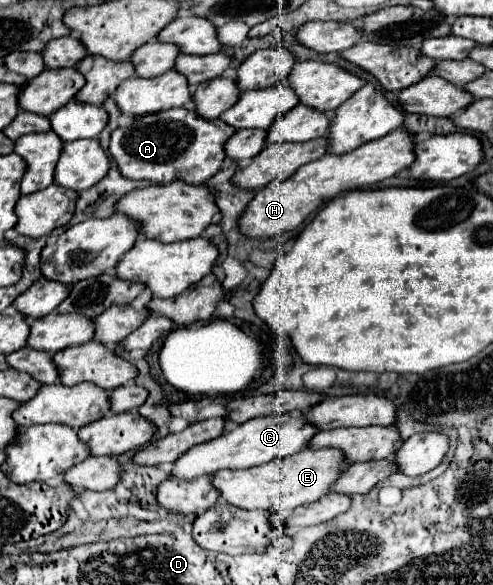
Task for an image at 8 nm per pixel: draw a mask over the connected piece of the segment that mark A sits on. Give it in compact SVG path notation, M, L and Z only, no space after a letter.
M168 109L138 117L132 127L118 127L110 137L110 153L128 179L144 179L166 185L174 179L206 183L222 169L224 143L236 133L222 119L204 119L194 109Z

